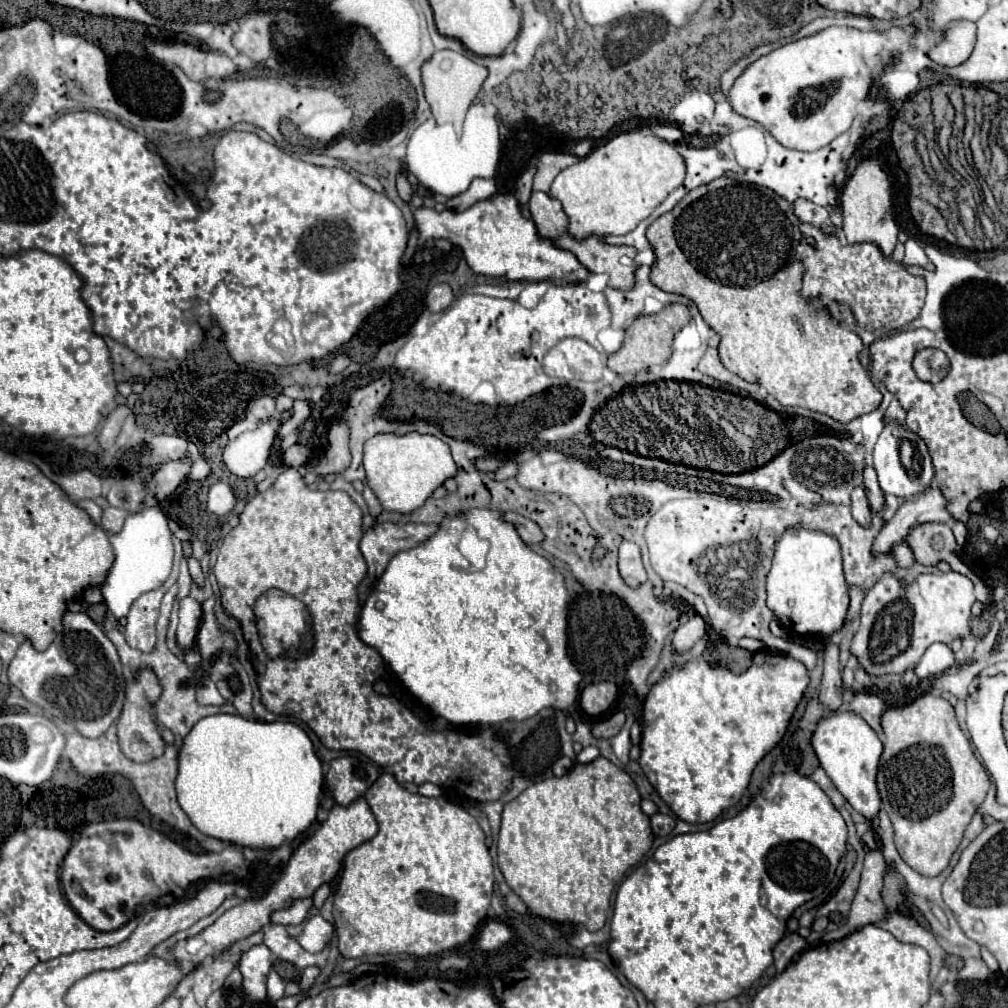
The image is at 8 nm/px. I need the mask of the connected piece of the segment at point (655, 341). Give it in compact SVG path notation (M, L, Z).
M681 302L665 306L661 312L653 316L637 316L633 324L625 330L623 348L609 356L607 366L619 376L623 376L623 374L637 374L655 364L665 364L671 358L671 342L673 342L675 332L681 330L685 324L689 324L689 320L691 320L689 306Z

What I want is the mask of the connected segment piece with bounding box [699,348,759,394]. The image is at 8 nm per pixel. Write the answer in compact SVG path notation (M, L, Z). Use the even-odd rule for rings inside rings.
M707 348L705 356L703 356L701 362L699 362L699 370L701 370L705 376L711 376L711 378L721 380L721 382L727 382L727 384L731 384L731 386L735 386L735 388L747 390L749 394L753 394L755 390L759 390L757 384L749 384L749 382L741 380L737 374L729 372L729 370L723 366L723 362L721 362L721 358L719 358L719 354L717 354L717 348Z

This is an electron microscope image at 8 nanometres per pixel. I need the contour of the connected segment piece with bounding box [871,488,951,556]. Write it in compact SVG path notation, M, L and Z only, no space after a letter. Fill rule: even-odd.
M929 488L925 496L917 496L913 500L905 500L905 504L891 516L873 542L873 556L883 552L891 552L897 544L903 544L913 526L925 522L949 522L951 516L945 510L945 498L939 488Z

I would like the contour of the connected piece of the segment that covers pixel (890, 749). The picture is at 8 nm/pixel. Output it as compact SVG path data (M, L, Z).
M927 692L905 706L887 708L881 716L881 730L885 740L879 760L877 788L883 810L889 814L895 830L895 846L901 858L915 872L923 876L939 876L947 868L953 852L957 850L973 814L985 800L991 780L981 762L975 758L969 738L959 728L951 702L941 696L933 696L931 692Z

